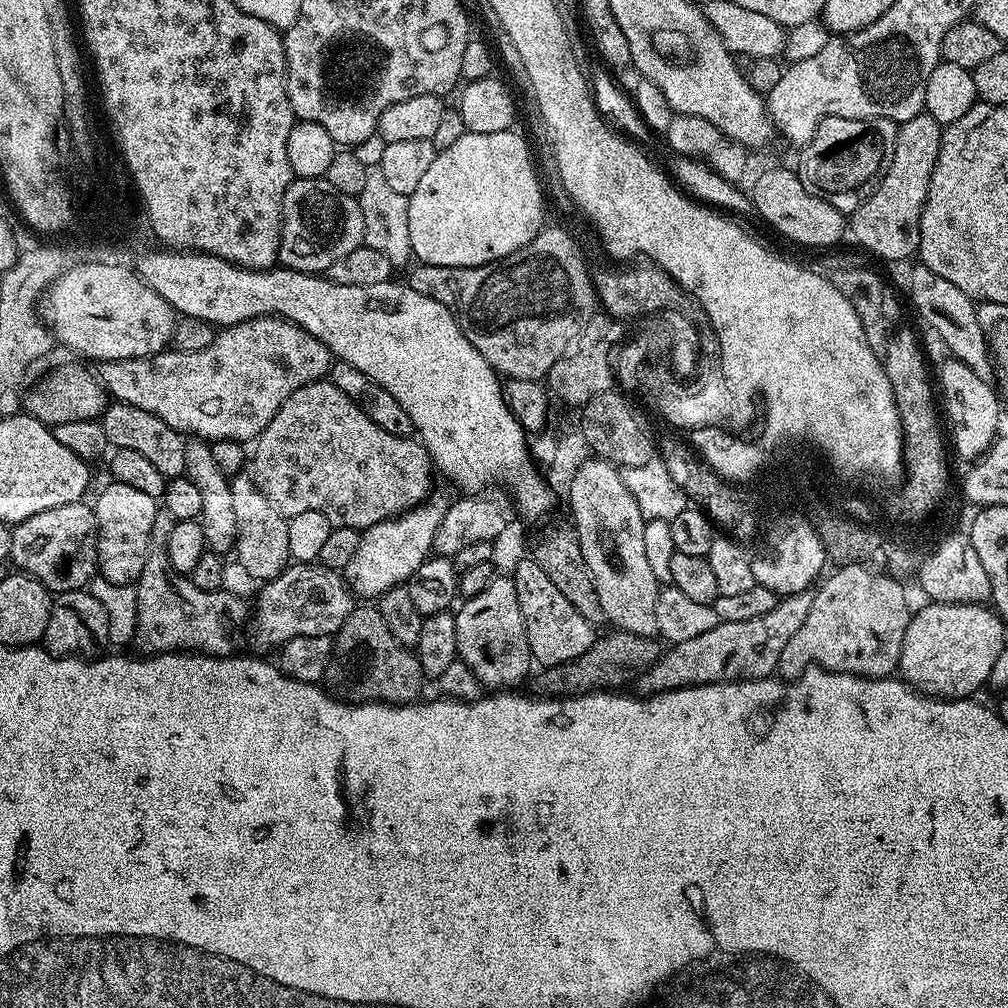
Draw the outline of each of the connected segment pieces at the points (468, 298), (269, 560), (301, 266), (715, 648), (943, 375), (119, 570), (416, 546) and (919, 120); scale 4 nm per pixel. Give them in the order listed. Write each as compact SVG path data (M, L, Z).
M546 232L531 248L524 249L524 252L503 263L492 260L476 268L455 268L416 262L408 270L407 284L418 290L418 294L426 294L426 298L442 302L446 310L456 315L462 334L470 338L474 350L478 350L478 354L482 354L482 358L486 358L486 362L490 362L501 377L510 380L543 381L554 362L562 358L566 346L570 346L570 342L577 340L581 332L589 327L588 319L592 311L598 308L598 301L589 291L587 276L576 248L561 232Z
M245 470L231 477L230 491L235 509L235 521L237 523L237 536L234 547L236 560L244 567L248 576L253 576L259 582L267 582L290 564L290 534L288 533L288 520L279 512L258 490L256 479L251 471Z
M326 178L319 180L293 179L286 190L284 201L280 207L280 254L279 263L286 268L313 274L327 273L334 262L346 258L354 250L364 244L364 211L360 209L360 201L350 194L342 194L335 186L330 186Z
M811 591L785 596L777 599L774 610L770 610L770 614L762 614L762 618L720 623L714 626L714 630L698 634L698 638L689 638L687 642L671 645L654 662L651 670L640 677L639 691L651 694L699 684L725 684L731 680L762 680L771 677L776 672L778 658L782 658L786 642L798 634L806 614L810 614L812 598Z
M948 358L948 361L940 368L938 392L942 397L942 408L946 413L947 427L948 424L952 427L952 436L950 432L951 451L953 453L956 451L962 459L968 460L967 462L979 460L984 451L995 442L1001 431L1000 403L1002 400L997 389L989 381L978 378L978 374L974 374L974 370L970 370L970 366L966 366L955 358Z
M108 482L101 490L100 497L94 500L98 572L101 577L111 583L135 585L142 574L142 566L146 566L148 553L154 548L152 531L157 507L158 501L150 498L150 494L142 494L131 486Z
M439 490L433 491L423 504L395 516L393 520L383 520L374 526L363 529L358 551L354 558L342 569L342 575L349 588L357 597L372 596L379 598L391 588L407 585L410 574L422 566L432 552L434 534L446 514L450 500Z
M925 111L919 112L917 116L897 127L894 158L890 162L886 174L881 178L880 185L870 194L870 198L863 200L850 214L850 236L853 236L865 248L860 247L865 253L872 254L876 250L897 252L902 246L902 241L900 241L902 236L909 247L914 248L919 245L920 214L926 202L926 194L930 186L930 174L934 170L934 162L938 158L941 131L941 124Z

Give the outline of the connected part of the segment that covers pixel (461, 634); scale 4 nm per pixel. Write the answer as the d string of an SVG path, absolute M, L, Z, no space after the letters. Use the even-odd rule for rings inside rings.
M493 575L486 590L467 597L463 603L454 612L458 626L457 657L464 660L470 670L474 670L485 689L512 690L517 687L515 684L522 683L524 679L525 683L533 671L534 661L526 642L526 626L518 606L518 590L511 575Z

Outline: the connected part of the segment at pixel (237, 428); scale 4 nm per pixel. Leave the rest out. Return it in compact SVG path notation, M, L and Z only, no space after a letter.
M259 316L241 324L229 324L217 331L214 342L206 350L177 352L165 350L156 356L133 360L110 360L101 363L98 375L113 401L120 401L149 411L181 434L211 442L213 440L255 441L262 430L278 414L282 402L302 386L314 383L329 371L334 357L323 342L297 324L279 316Z

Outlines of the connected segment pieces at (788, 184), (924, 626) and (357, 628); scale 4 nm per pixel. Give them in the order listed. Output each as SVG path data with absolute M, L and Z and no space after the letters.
M772 168L753 181L756 185L756 197L751 199L753 206L764 212L773 224L780 225L789 236L797 240L812 243L823 243L825 247L839 245L839 240L846 236L846 216L838 211L830 202L822 202L822 198L814 198L806 186L796 177L795 171L789 168Z
M935 602L925 603L925 608L920 608L911 613L908 625L906 626L906 634L902 638L902 654L900 655L899 675L905 684L911 684L917 692L923 692L925 696L934 696L941 700L967 700L977 695L983 684L987 685L992 679L992 671L994 670L994 662L998 662L998 654L1002 654L1002 650L1006 647L1004 640L1005 621L1001 620L999 615L991 607L984 604L937 604Z
M356 606L332 641L332 657L323 683L331 695L345 702L411 704L421 699L426 677L415 651L402 647L390 634L379 607Z

